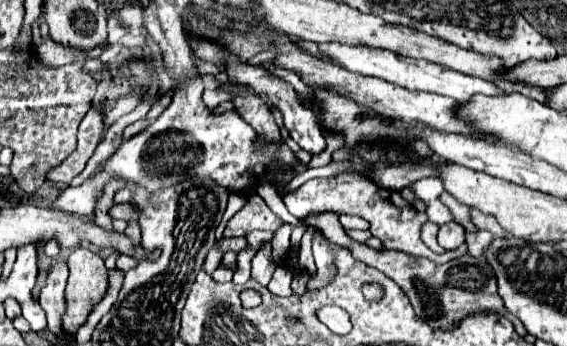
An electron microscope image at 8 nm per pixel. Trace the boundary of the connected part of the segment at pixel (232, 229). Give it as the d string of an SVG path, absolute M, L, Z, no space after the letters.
M252 195L246 205L226 223L224 237L244 237L254 229L270 229L276 231L282 221L268 209L260 195Z

